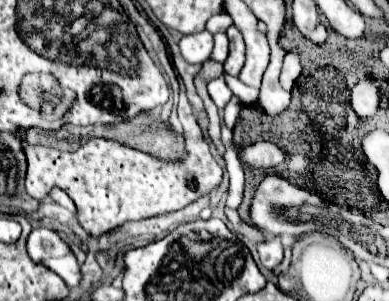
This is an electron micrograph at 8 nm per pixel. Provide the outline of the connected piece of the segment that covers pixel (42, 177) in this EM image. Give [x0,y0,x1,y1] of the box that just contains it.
[25,106,222,236]

